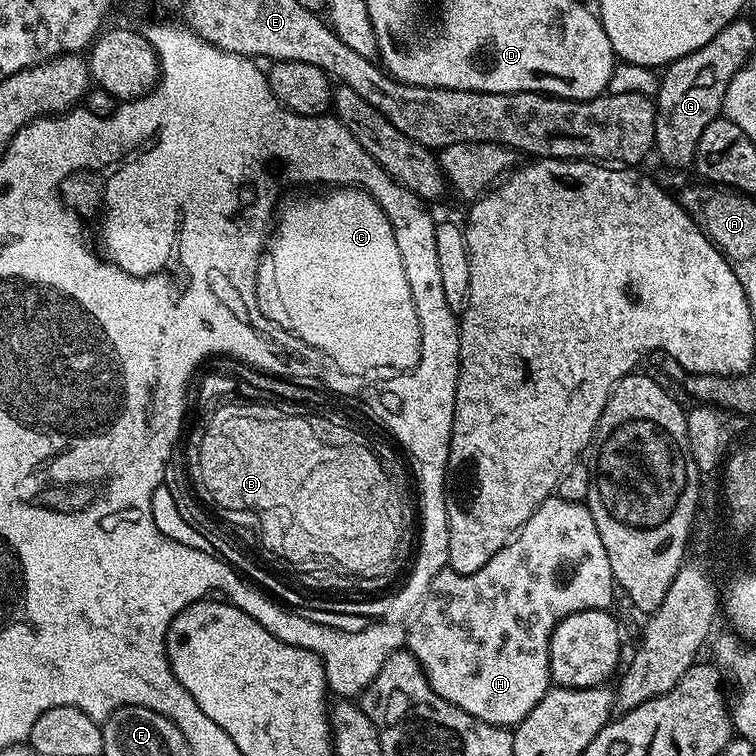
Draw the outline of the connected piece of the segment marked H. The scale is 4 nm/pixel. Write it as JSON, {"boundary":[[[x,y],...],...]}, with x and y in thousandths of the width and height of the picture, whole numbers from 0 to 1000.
{"boundary":[[[731,653],[725,660],[718,661],[706,675],[706,680],[697,688],[687,704],[679,708],[677,713],[667,721],[638,754],[627,754],[627,759],[606,759],[599,751],[587,749],[578,762],[571,763],[571,776],[563,792],[554,800],[548,819],[537,836],[537,857],[548,865],[548,870],[556,878],[556,885],[563,892],[574,918],[590,923],[601,934],[616,939],[627,950],[632,950],[644,958],[657,958],[661,963],[676,964],[679,960],[690,955],[712,929],[724,918],[730,905],[730,893],[728,892],[728,844],[738,828],[754,812],[765,812],[775,807],[804,807],[811,802],[810,783],[812,784],[812,769],[810,755],[807,754],[807,738],[802,738],[802,722],[796,722],[796,712],[791,712],[791,701],[786,696],[786,685],[780,680],[776,665],[761,667],[749,664],[739,656]]]}

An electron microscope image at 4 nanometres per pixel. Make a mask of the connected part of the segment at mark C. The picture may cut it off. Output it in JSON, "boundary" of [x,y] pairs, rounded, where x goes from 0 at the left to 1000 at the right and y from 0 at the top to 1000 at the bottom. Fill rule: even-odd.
{"boundary":[[[444,246],[434,254],[430,259],[397,259],[393,265],[386,265],[381,271],[372,274],[368,280],[368,290],[362,296],[362,306],[358,308],[357,316],[352,324],[352,332],[344,340],[344,357],[339,362],[339,398],[347,410],[347,415],[352,422],[358,423],[365,430],[366,435],[374,437],[377,440],[393,444],[399,452],[405,452],[410,459],[418,462],[425,472],[435,471],[452,491],[454,496],[460,497],[487,497],[491,492],[507,493],[512,489],[515,493],[522,495],[525,492],[538,492],[553,479],[556,472],[556,417],[548,410],[548,399],[542,394],[542,373],[537,373],[537,352],[532,352],[532,336],[526,336],[526,320],[521,320],[521,304],[516,299],[516,288],[511,288],[511,283],[505,278],[505,272],[500,272],[500,267],[495,267],[495,262],[488,254],[481,253],[479,249],[470,246]]]}

